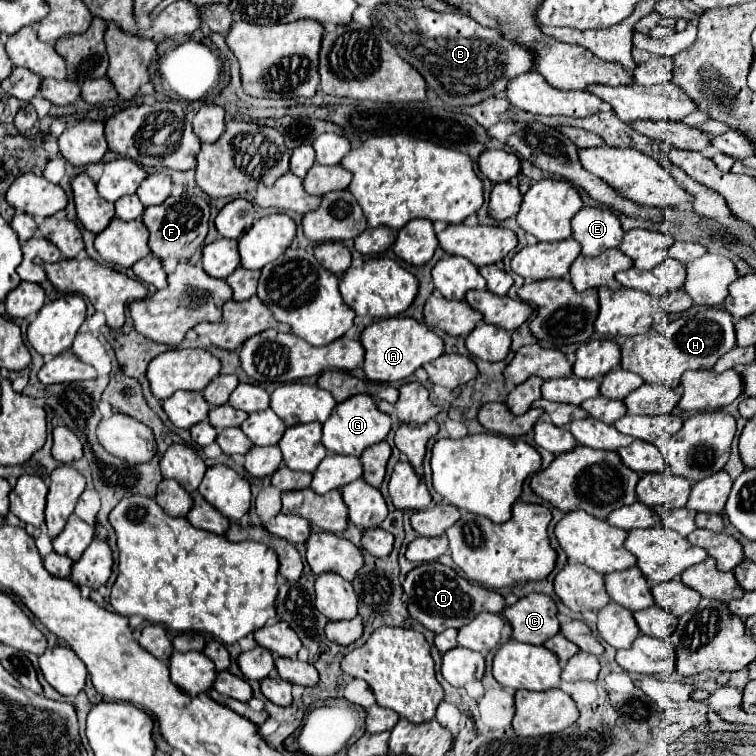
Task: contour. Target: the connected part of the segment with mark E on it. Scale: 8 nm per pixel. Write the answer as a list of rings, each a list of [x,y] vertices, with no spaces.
[[[584,206],[574,218],[572,218],[572,236],[580,242],[582,246],[582,254],[584,256],[600,256],[604,250],[616,248],[624,236],[624,230],[620,226],[620,220],[616,218],[614,212],[610,212],[608,208],[592,208],[592,206]]]

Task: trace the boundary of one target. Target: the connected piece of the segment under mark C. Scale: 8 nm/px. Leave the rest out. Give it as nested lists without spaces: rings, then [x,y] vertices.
[[[528,594],[504,610],[514,638],[528,644],[544,644],[560,630],[556,602],[546,594]]]

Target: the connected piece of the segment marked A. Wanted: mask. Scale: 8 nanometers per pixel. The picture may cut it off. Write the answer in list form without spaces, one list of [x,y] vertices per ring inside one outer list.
[[[394,316],[394,318],[372,322],[362,330],[360,342],[366,350],[362,368],[368,380],[374,380],[374,382],[396,382],[396,380],[408,378],[414,374],[416,368],[444,354],[442,338],[436,332],[432,332],[426,324],[406,316]]]

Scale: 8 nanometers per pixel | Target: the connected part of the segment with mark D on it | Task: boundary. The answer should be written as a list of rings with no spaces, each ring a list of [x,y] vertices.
[[[440,562],[422,564],[410,570],[404,580],[404,592],[408,596],[406,606],[410,616],[436,634],[440,634],[446,628],[462,628],[480,612],[500,612],[506,606],[504,598],[498,592],[458,576],[452,568]]]

